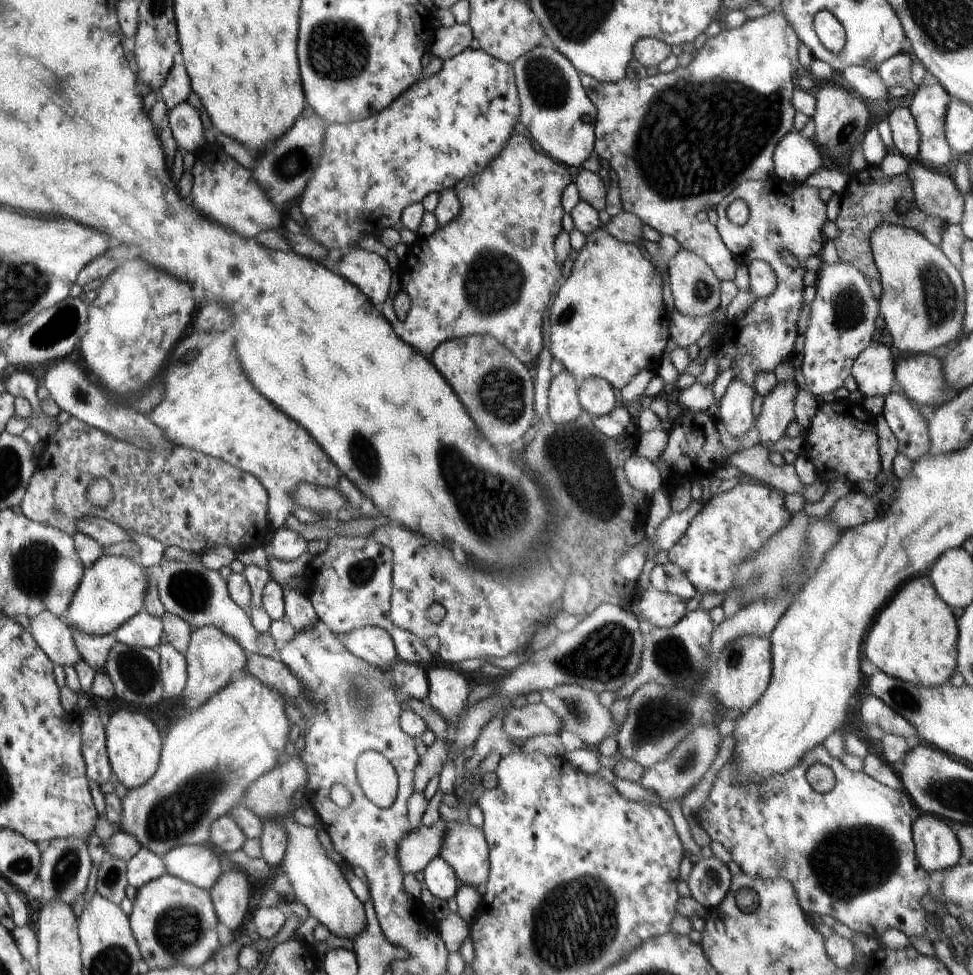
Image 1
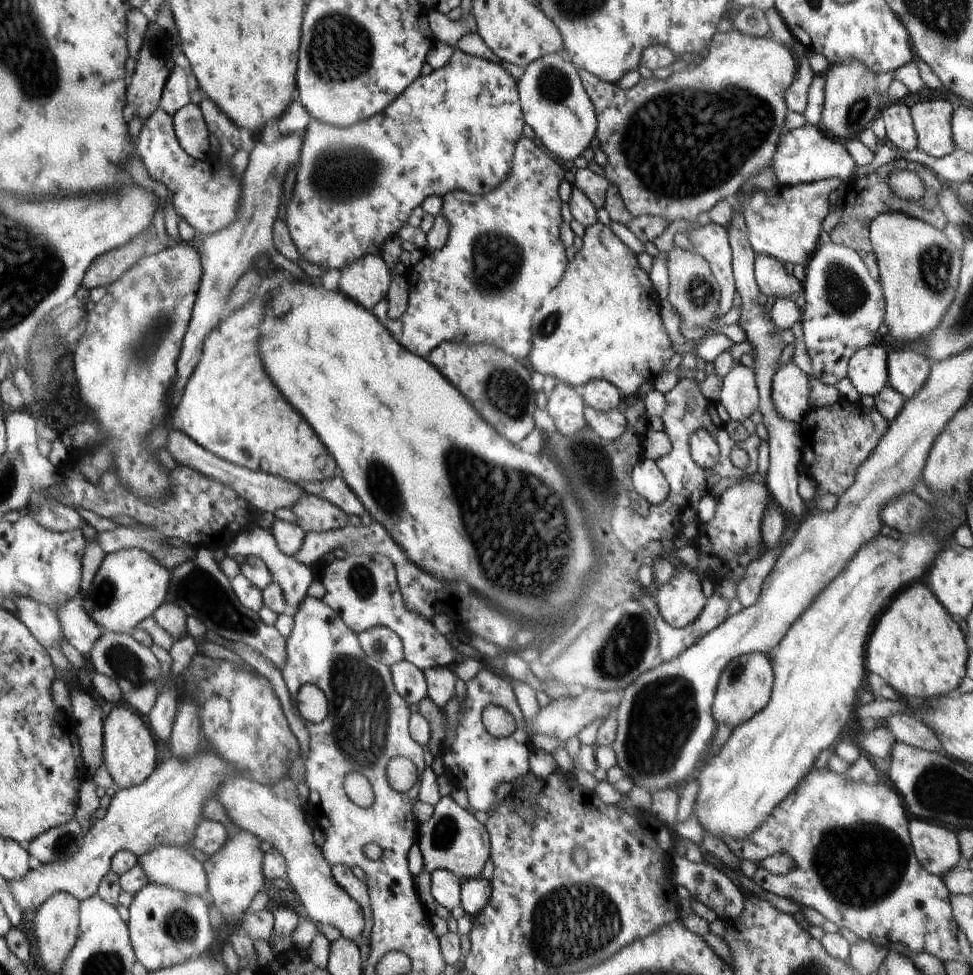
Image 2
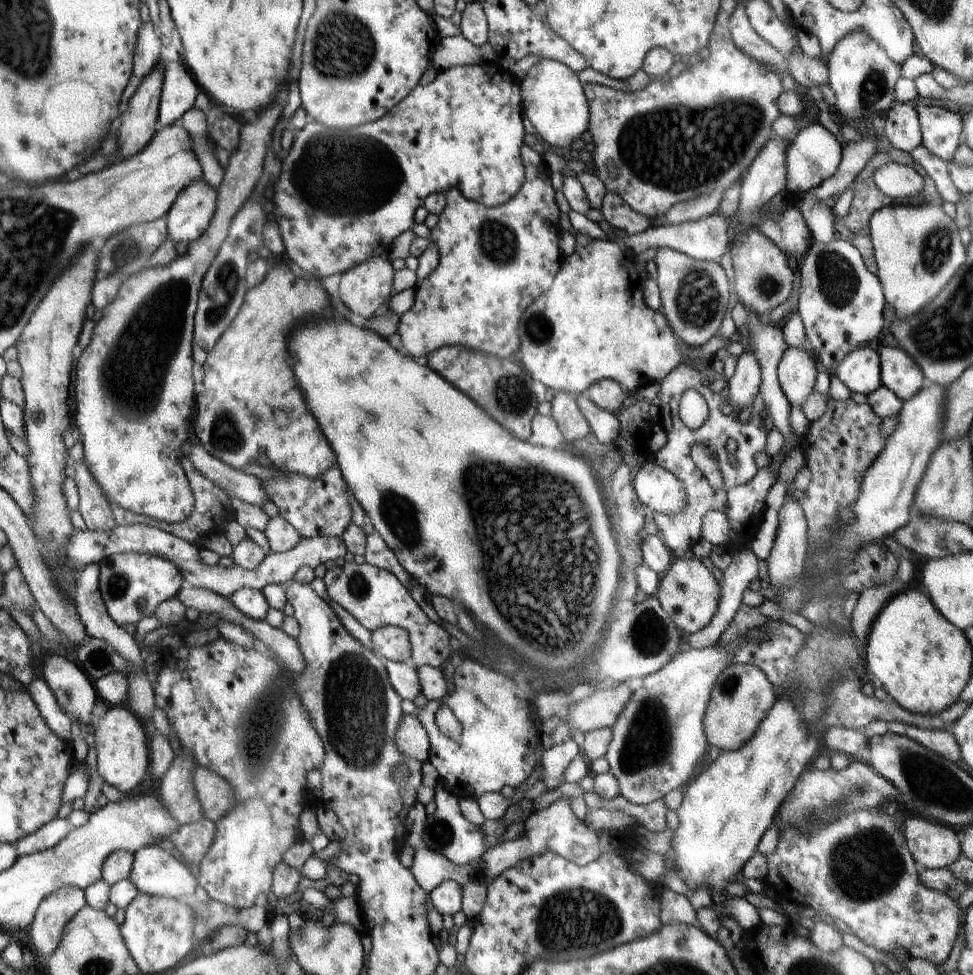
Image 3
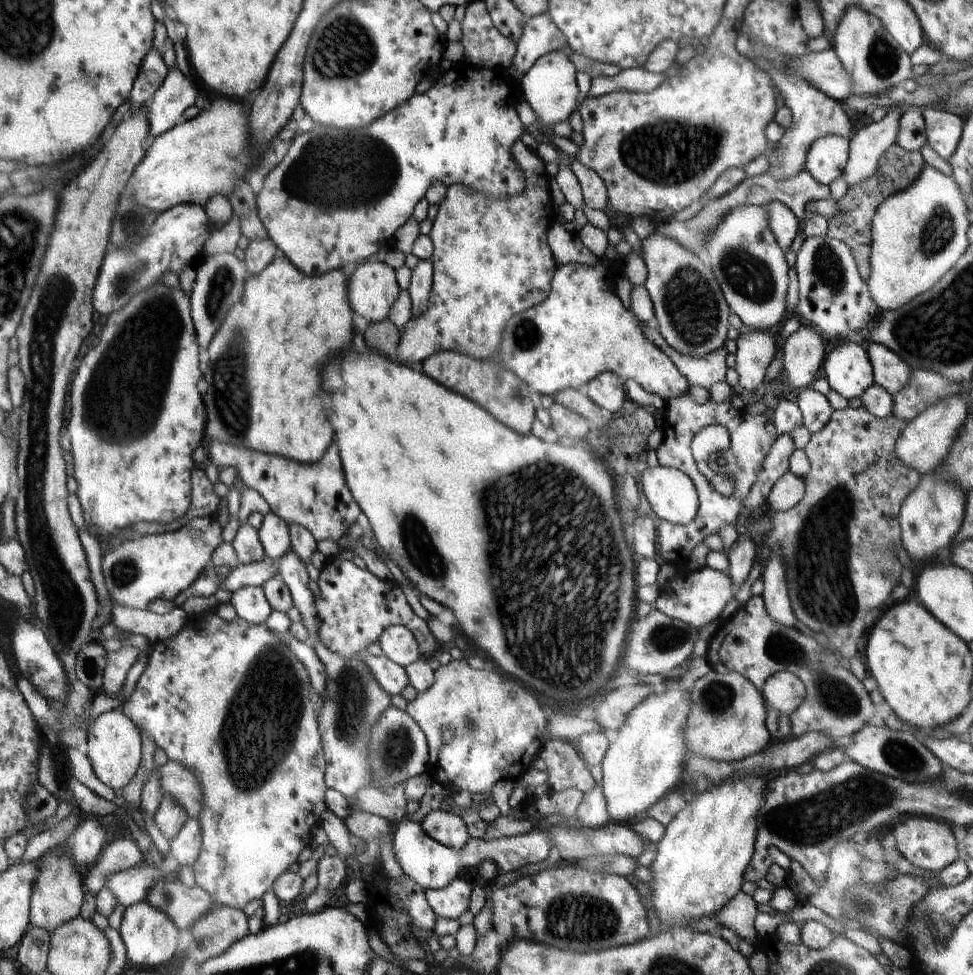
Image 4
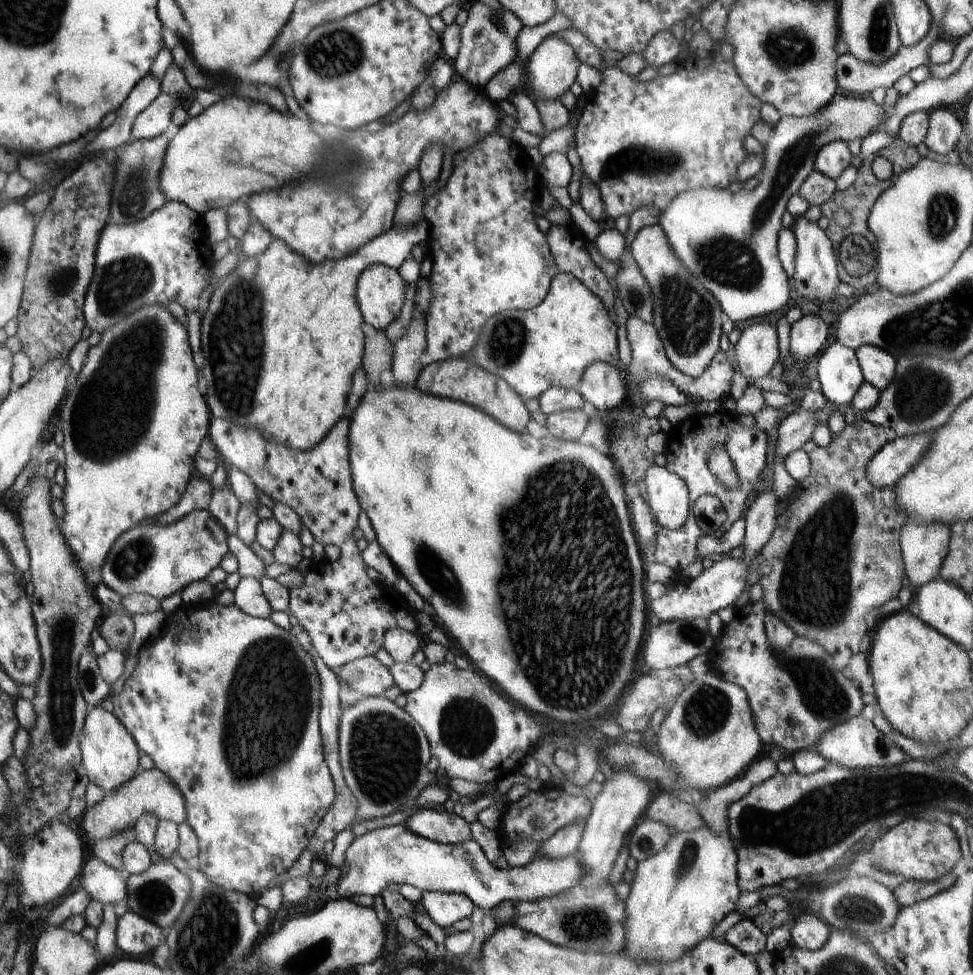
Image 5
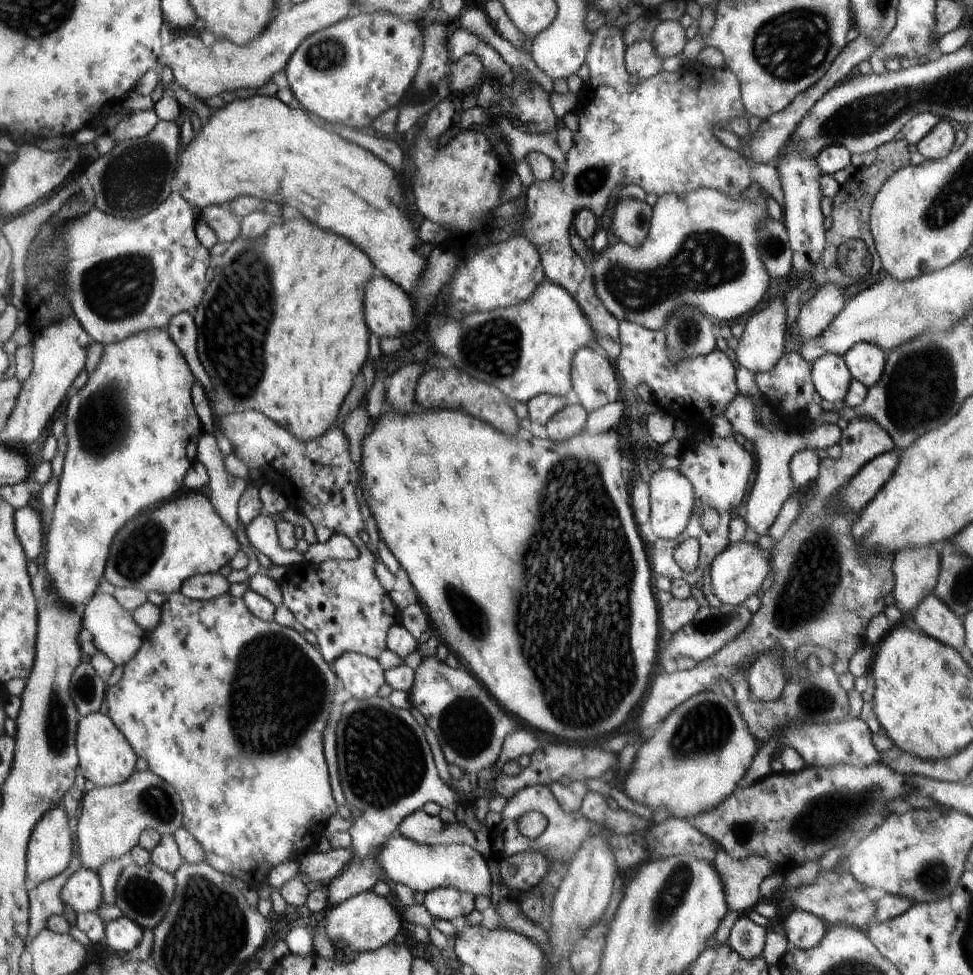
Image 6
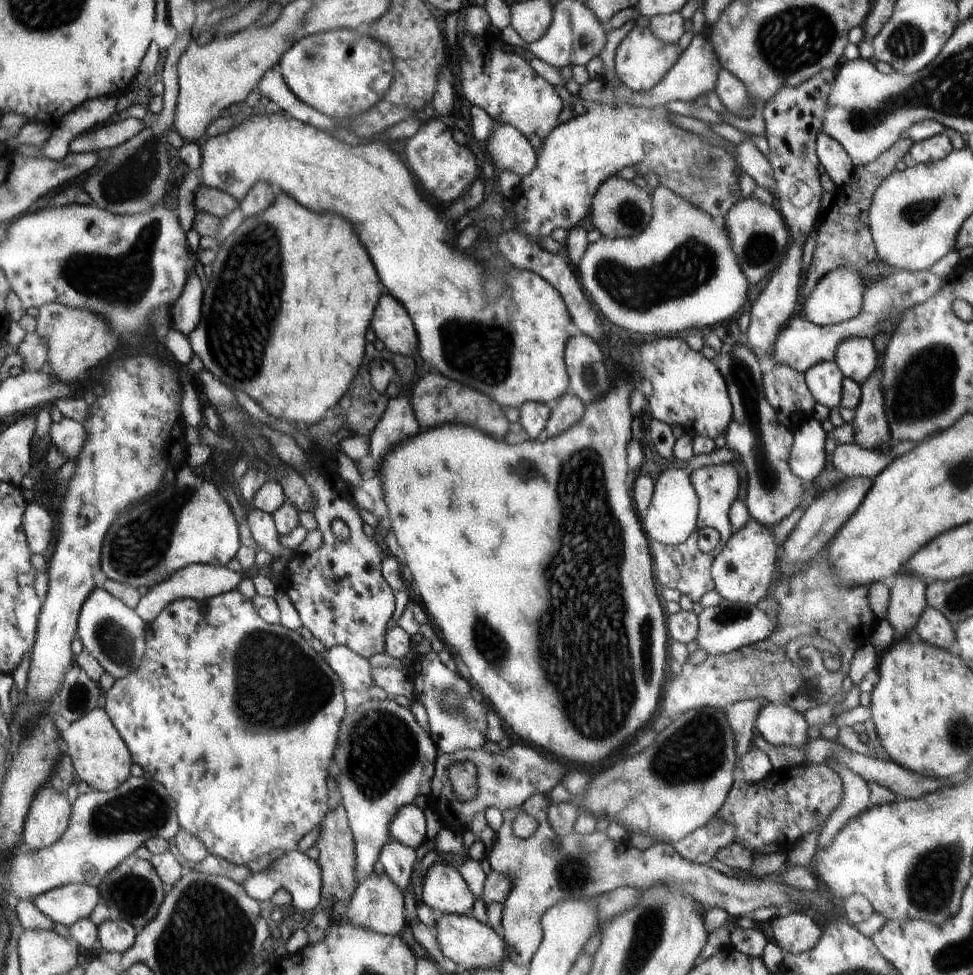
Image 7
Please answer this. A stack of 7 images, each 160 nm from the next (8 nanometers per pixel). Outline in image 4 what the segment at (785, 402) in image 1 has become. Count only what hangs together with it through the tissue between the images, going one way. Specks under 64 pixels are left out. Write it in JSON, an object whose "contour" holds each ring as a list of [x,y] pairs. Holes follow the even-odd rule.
{"contour":[[[803,323],[794,334],[787,336],[782,349],[786,387],[796,390],[810,387],[825,359],[824,337]]]}

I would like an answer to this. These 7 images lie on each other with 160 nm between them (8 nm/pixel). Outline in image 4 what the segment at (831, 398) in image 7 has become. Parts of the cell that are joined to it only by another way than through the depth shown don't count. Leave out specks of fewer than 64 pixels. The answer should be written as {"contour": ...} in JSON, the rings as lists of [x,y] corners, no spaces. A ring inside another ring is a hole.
{"contour":[[[851,341],[841,342],[825,355],[822,368],[831,390],[847,401],[860,398],[875,383],[866,347]]]}

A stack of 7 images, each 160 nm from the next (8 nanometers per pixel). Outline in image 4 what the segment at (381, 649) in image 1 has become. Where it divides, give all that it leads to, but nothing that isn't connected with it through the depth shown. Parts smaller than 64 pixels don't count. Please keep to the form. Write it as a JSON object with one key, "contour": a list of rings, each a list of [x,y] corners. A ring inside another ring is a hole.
{"contour":[[[404,625],[389,626],[379,636],[378,642],[383,654],[401,667],[422,658],[419,644]]]}

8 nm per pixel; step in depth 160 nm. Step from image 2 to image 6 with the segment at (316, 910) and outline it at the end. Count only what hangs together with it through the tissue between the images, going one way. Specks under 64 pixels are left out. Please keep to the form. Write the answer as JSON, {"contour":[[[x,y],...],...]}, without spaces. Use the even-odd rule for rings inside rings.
{"contour":[[[134,771],[130,778],[111,787],[94,787],[84,793],[80,810],[74,823],[74,835],[77,836],[77,854],[81,868],[94,871],[111,860],[126,860],[132,848],[139,844],[143,830],[152,829],[162,835],[173,835],[183,826],[183,806],[178,793],[170,783],[158,778],[152,771]]]}

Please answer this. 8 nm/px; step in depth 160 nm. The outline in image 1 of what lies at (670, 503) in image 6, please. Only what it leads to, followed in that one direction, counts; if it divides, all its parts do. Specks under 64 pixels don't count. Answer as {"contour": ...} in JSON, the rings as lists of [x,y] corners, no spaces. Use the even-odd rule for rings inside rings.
{"contour":[[[633,455],[624,462],[624,474],[628,484],[651,498],[656,490],[666,485],[661,479],[656,464],[639,455]]]}

